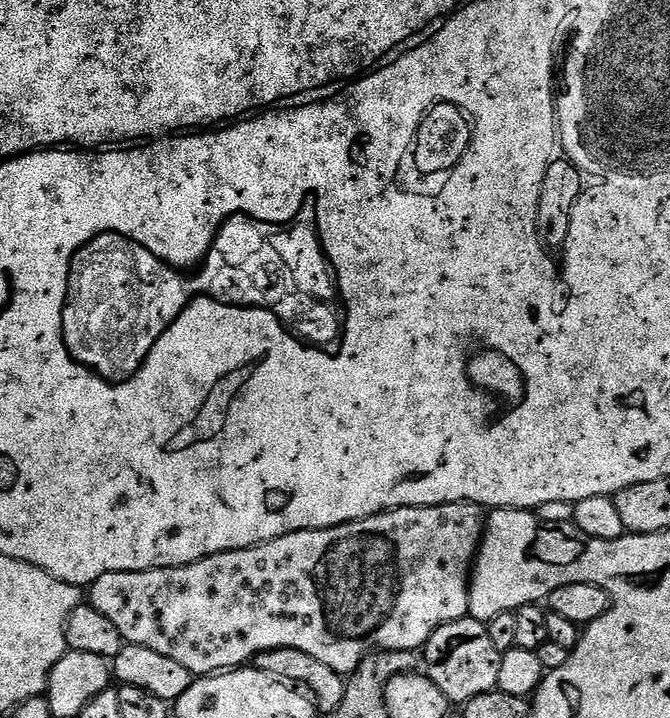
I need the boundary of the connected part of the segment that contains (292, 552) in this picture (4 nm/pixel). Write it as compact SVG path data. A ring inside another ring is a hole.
M479 504L393 508L390 512L379 512L376 516L355 520L342 526L295 532L253 548L207 556L198 562L186 565L185 568L155 568L149 572L102 574L102 578L98 578L90 586L90 592L92 592L90 603L94 610L98 610L98 614L102 614L102 618L107 618L112 625L118 626L118 634L122 634L125 644L146 646L146 650L166 654L166 658L178 662L178 666L186 666L186 670L196 678L219 674L225 670L235 670L247 665L259 652L269 652L279 648L302 650L302 654L310 654L310 658L318 658L318 662L330 666L330 670L351 674L356 671L356 667L363 662L365 656L373 652L416 652L423 649L429 638L444 624L462 620L468 616L468 582L480 546L480 538L484 535L485 523L486 512Z

